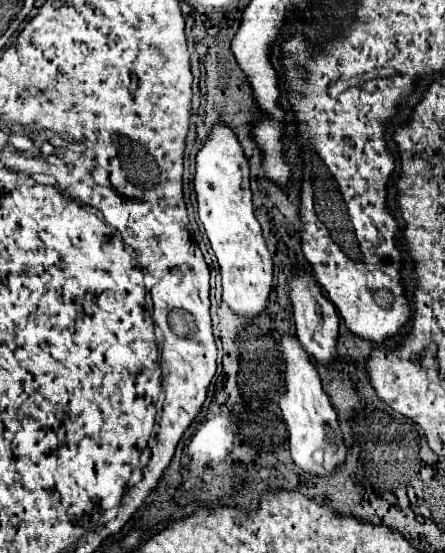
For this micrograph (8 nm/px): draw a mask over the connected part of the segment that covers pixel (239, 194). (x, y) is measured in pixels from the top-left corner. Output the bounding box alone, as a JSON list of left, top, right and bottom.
[195,124,273,318]

